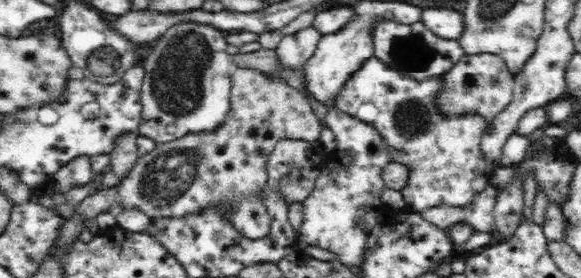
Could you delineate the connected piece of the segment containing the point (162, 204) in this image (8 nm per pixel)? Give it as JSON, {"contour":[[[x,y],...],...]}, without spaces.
{"contour":[[[236,67],[235,72],[231,74],[231,97],[230,97],[230,108],[229,112],[225,116],[225,120],[223,120],[223,124],[219,126],[219,132],[211,132],[206,131],[201,133],[193,133],[189,135],[182,136],[177,140],[173,140],[168,143],[158,143],[151,152],[147,152],[147,154],[140,155],[137,158],[137,162],[135,162],[135,166],[120,179],[120,182],[111,188],[101,188],[95,191],[93,194],[86,197],[83,201],[78,204],[76,215],[67,219],[64,222],[60,230],[60,240],[59,247],[62,247],[63,244],[69,244],[69,242],[73,242],[75,240],[75,236],[79,236],[79,228],[80,223],[79,218],[93,218],[98,217],[100,214],[106,213],[107,211],[111,211],[113,213],[119,210],[129,210],[133,209],[135,211],[141,211],[144,215],[147,215],[151,220],[158,219],[159,217],[183,217],[189,215],[199,215],[199,212],[203,212],[208,209],[215,209],[223,219],[231,224],[235,231],[239,233],[239,235],[243,237],[247,237],[247,239],[257,240],[261,238],[265,238],[270,231],[271,226],[271,217],[268,213],[267,205],[264,203],[262,198],[262,192],[268,183],[268,172],[266,171],[266,164],[268,162],[268,158],[270,156],[270,152],[273,152],[275,145],[283,139],[301,139],[308,141],[317,141],[319,138],[319,133],[321,132],[322,124],[317,116],[313,113],[311,106],[309,106],[309,102],[306,100],[305,95],[301,92],[289,87],[287,83],[284,82],[283,79],[279,77],[275,77],[271,73],[261,72],[259,70],[255,70],[254,68],[239,68]]]}

